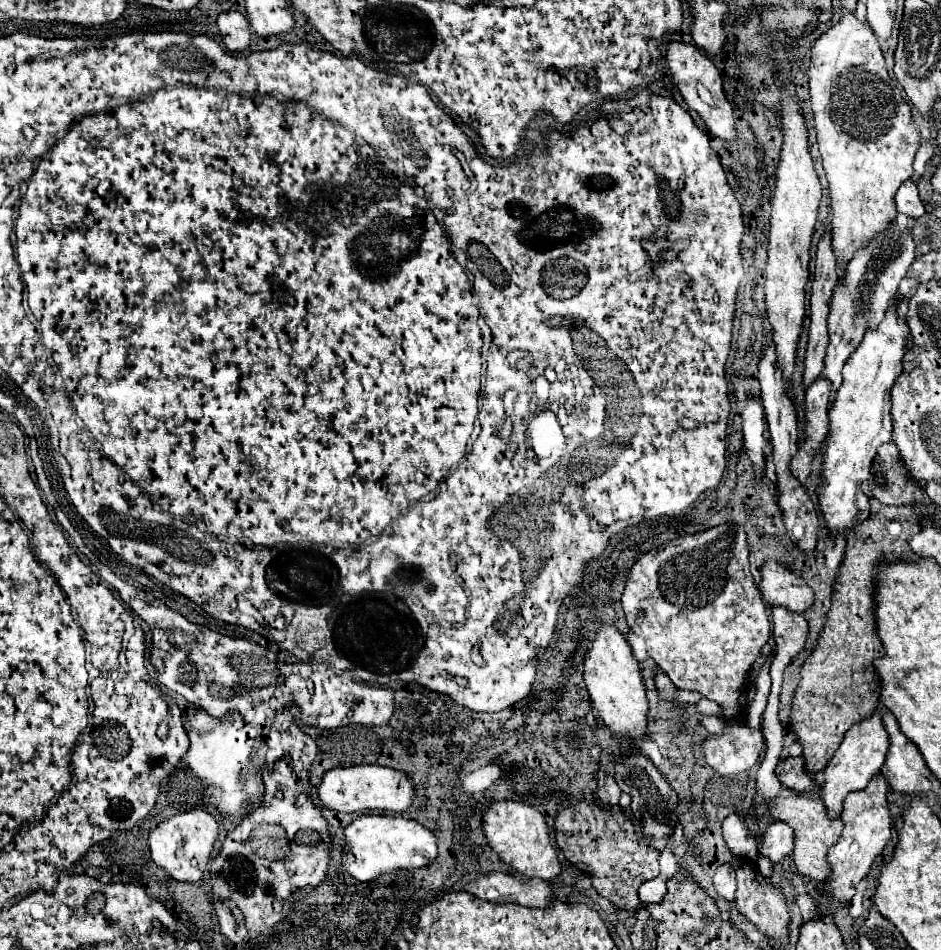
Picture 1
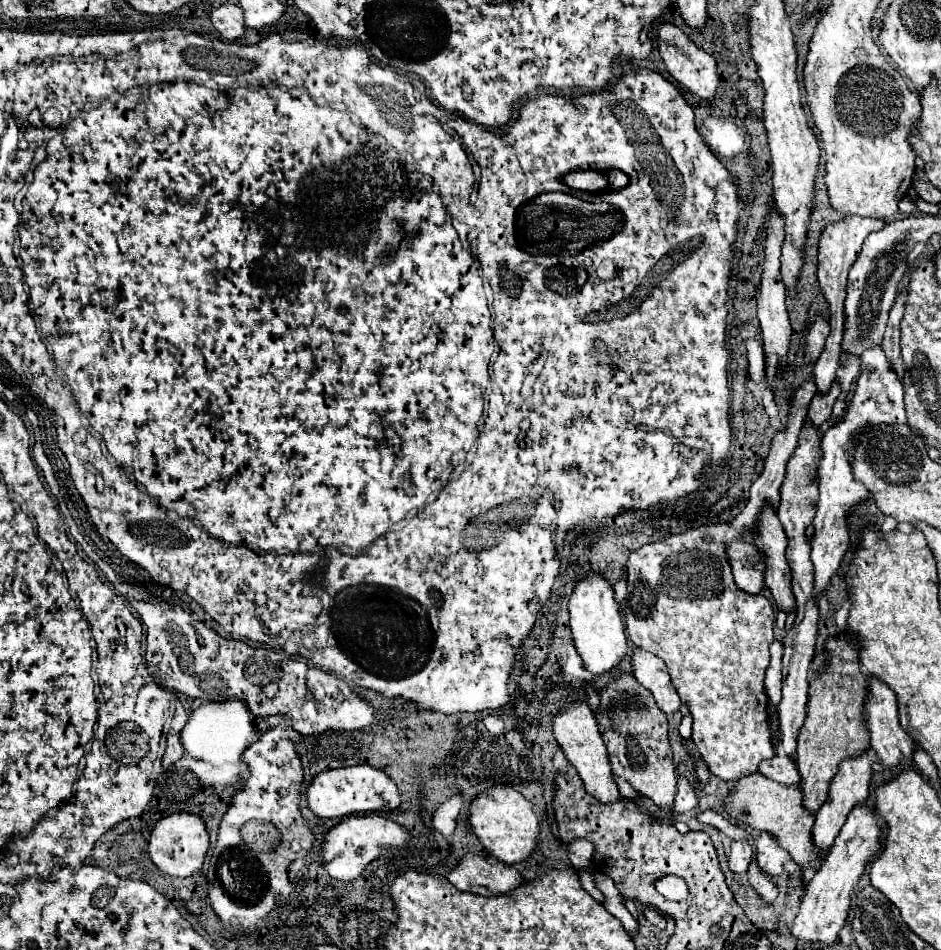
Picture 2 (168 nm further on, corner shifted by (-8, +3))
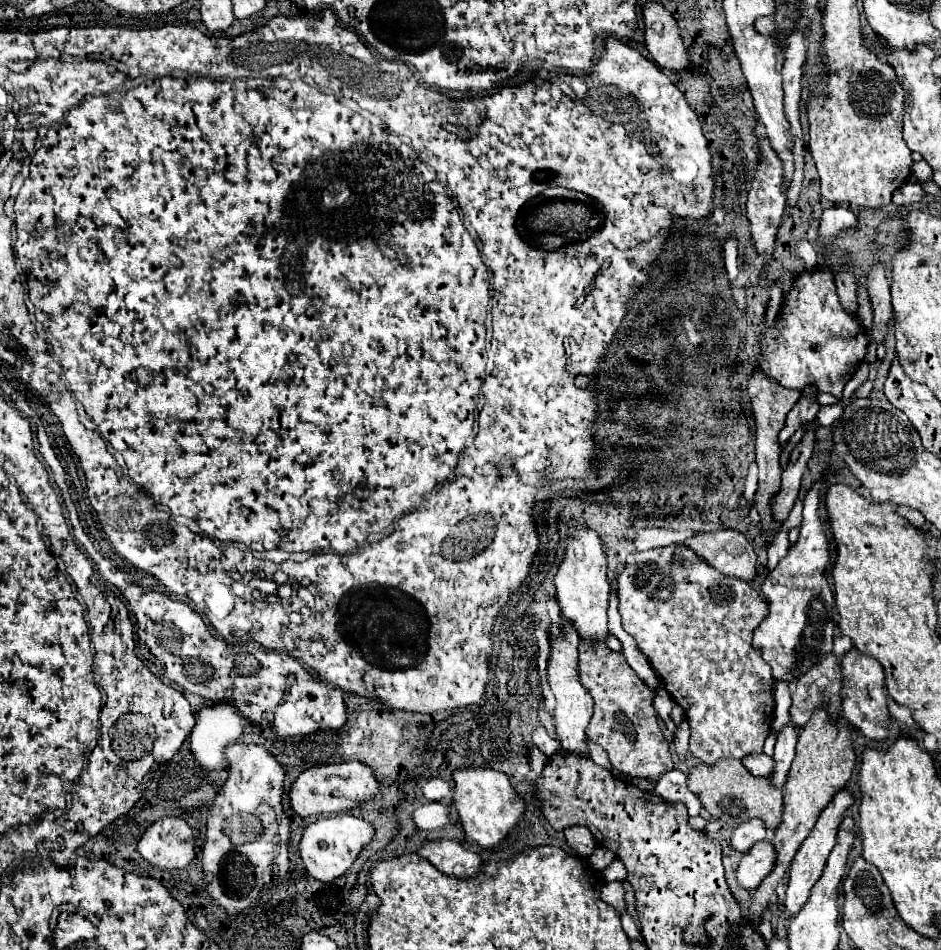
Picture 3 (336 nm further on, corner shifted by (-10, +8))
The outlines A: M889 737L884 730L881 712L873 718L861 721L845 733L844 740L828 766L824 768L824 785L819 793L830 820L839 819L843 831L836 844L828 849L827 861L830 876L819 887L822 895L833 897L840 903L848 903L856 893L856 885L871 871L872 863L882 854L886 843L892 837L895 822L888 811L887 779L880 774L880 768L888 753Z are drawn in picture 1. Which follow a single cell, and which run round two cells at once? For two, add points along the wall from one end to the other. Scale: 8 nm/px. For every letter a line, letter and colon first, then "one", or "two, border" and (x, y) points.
A: two, border (879, 774), (863, 788), (853, 790), (843, 799), (842, 808), (838, 815), (839, 818)

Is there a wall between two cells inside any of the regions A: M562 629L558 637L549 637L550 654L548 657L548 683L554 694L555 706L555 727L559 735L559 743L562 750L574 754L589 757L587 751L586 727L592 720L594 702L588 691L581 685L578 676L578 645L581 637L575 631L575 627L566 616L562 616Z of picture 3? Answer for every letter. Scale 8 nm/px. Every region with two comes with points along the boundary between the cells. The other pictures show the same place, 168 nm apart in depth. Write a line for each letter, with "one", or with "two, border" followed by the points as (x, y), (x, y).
A: one

